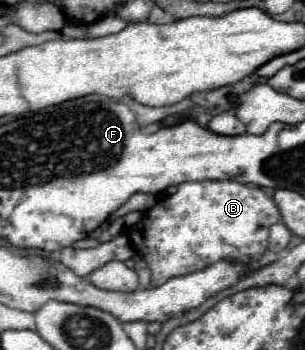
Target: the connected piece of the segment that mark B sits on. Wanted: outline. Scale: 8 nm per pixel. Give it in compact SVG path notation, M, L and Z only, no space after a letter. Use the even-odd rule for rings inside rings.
M203 180L203 182L183 182L177 192L159 200L151 210L147 210L139 224L129 230L129 238L135 250L145 258L151 268L151 286L161 286L169 278L191 274L207 268L219 260L239 260L239 262L259 262L267 250L269 228L281 220L275 202L257 186L245 186L235 180Z

